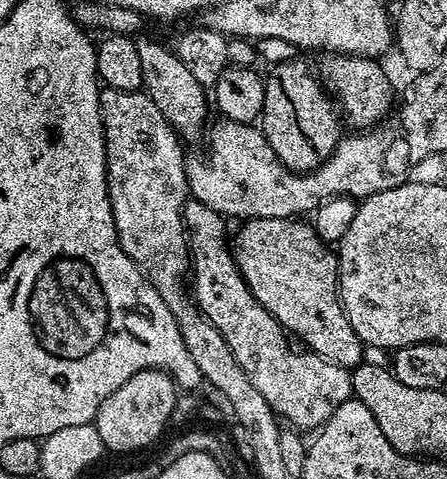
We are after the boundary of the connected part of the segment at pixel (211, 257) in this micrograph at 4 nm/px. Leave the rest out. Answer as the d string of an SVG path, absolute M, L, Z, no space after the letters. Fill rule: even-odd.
M192 198L186 199L183 211L191 261L191 295L197 309L223 334L223 342L235 354L235 362L243 366L243 374L255 382L255 390L267 398L267 406L278 418L294 430L320 429L353 396L352 371L327 362L314 352L296 352L289 345L285 329L251 294L237 269L230 237L225 237L226 217Z

